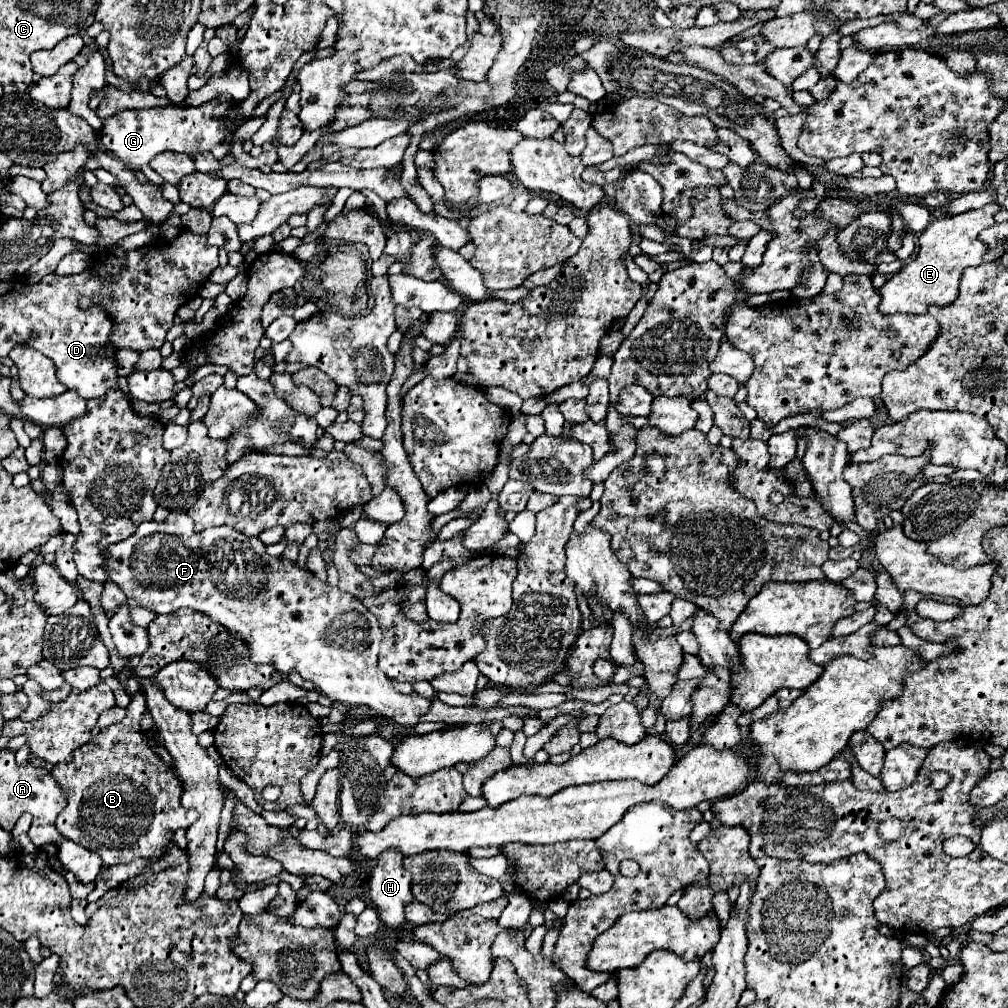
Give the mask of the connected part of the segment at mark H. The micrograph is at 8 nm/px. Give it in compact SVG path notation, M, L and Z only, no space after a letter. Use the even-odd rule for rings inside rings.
M383 851L369 877L369 899L387 927L403 927L403 907L413 901L411 873L405 871L403 859L405 855L399 855L399 851Z

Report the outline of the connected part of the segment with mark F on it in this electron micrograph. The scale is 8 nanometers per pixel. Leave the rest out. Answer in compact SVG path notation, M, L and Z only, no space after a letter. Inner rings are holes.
M169 513L169 517L163 521L163 523L157 523L157 521L143 521L137 529L135 529L135 535L131 535L131 539L125 539L123 543L113 543L109 547L109 555L107 555L107 579L117 583L121 587L121 591L127 595L127 599L135 599L141 607L157 613L157 615L167 615L167 613L173 613L181 607L187 607L187 609L193 609L193 611L201 611L205 613L207 617L211 617L215 623L219 623L221 627L225 627L231 635L243 639L251 651L251 661L257 663L257 665L273 665L281 675L287 675L289 671L295 671L315 683L315 687L325 695L329 697L331 701L339 701L339 703L345 703L345 705L367 705L371 709L375 709L377 713L401 723L401 725L417 725L419 723L419 717L429 709L429 701L417 693L409 693L409 695L403 695L403 693L397 693L391 685L391 679L387 675L383 675L383 671L379 671L379 665L377 665L377 653L379 653L379 643L381 643L381 629L379 629L379 621L375 619L375 615L371 615L371 611L367 611L367 607L355 599L351 593L343 593L339 591L339 587L331 587L327 581L319 579L315 573L311 573L309 569L305 567L297 567L295 561L289 561L289 559L281 559L281 557L273 557L273 563L271 561L265 561L263 555L267 555L265 551L265 543L255 537L247 537L239 531L235 531L233 527L209 527L209 529L203 529L201 533L195 531L195 523L193 519L187 515L187 513Z

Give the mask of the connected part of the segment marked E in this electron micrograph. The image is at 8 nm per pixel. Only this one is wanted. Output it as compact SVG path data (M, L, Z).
M985 205L983 209L965 211L931 223L919 235L917 257L911 263L907 263L897 275L887 279L887 283L879 289L881 293L881 303L877 307L879 313L881 315L893 315L893 313L923 315L931 305L943 307L953 303L959 295L961 271L985 261L993 261L997 257L995 253L1003 253L1003 249L987 249L985 243L977 241L977 235L989 225L993 225L993 215L997 211L999 205Z

